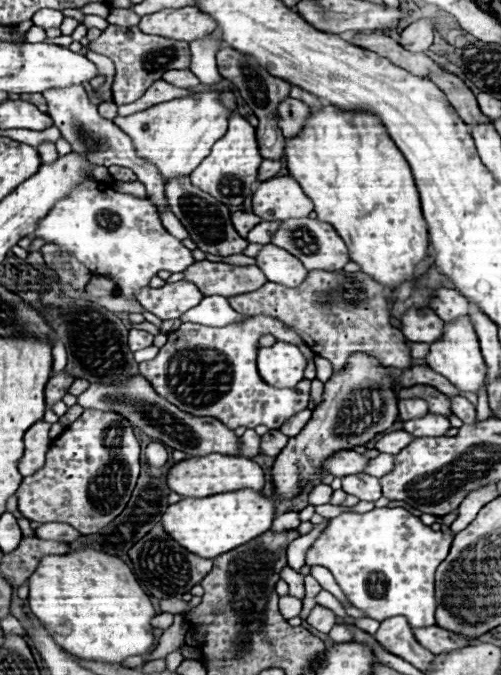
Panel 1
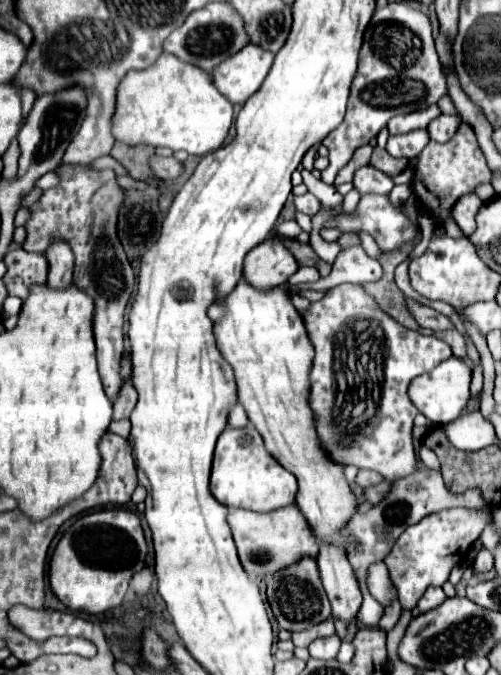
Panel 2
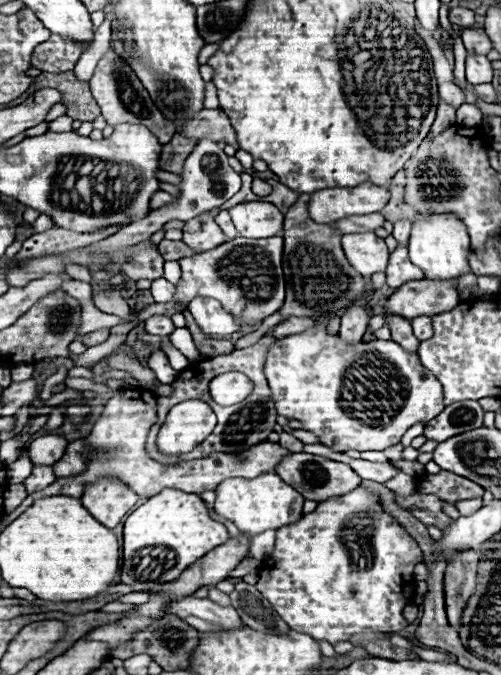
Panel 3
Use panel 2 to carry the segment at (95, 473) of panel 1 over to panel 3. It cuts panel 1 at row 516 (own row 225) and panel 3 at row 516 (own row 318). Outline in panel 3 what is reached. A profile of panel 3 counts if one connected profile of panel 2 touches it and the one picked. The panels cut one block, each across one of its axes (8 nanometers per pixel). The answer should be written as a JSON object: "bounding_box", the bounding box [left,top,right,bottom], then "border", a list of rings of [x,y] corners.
{"bounding_box":[82,480,138,528],"border":[[[100,480],[90,484],[82,496],[86,510],[106,528],[116,528],[136,502],[138,496],[118,480]]]}

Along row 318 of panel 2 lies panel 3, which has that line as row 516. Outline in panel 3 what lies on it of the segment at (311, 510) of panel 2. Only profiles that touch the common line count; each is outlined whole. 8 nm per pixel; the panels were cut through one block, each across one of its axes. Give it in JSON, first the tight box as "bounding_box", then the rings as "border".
{"bounding_box":[214,474,304,536],"border":[[[262,474],[256,478],[228,478],[216,488],[214,512],[234,522],[246,536],[256,536],[264,530],[278,530],[290,526],[302,518],[304,496],[290,484],[284,484],[278,474]]]}

